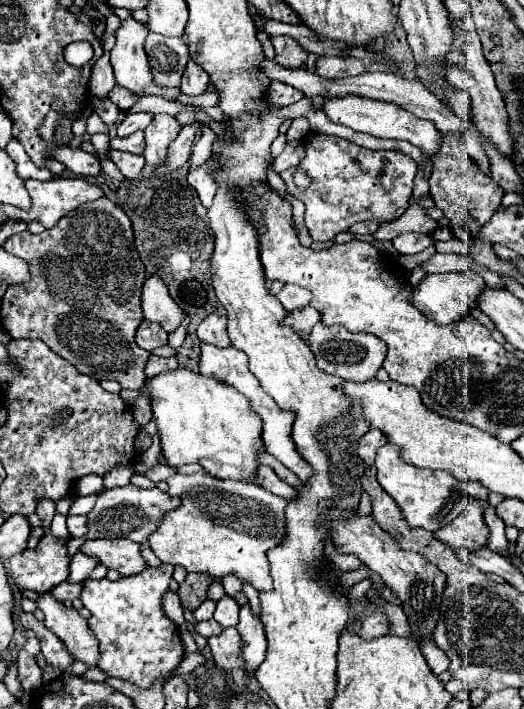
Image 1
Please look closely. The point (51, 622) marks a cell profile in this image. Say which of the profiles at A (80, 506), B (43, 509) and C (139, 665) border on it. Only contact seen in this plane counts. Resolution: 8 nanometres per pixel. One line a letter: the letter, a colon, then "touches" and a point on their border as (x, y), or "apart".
A: apart
B: apart
C: touches (97, 641)

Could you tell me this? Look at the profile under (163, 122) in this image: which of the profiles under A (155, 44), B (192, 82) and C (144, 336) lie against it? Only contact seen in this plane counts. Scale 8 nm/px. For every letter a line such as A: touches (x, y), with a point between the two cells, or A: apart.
A: apart
B: apart
C: apart

